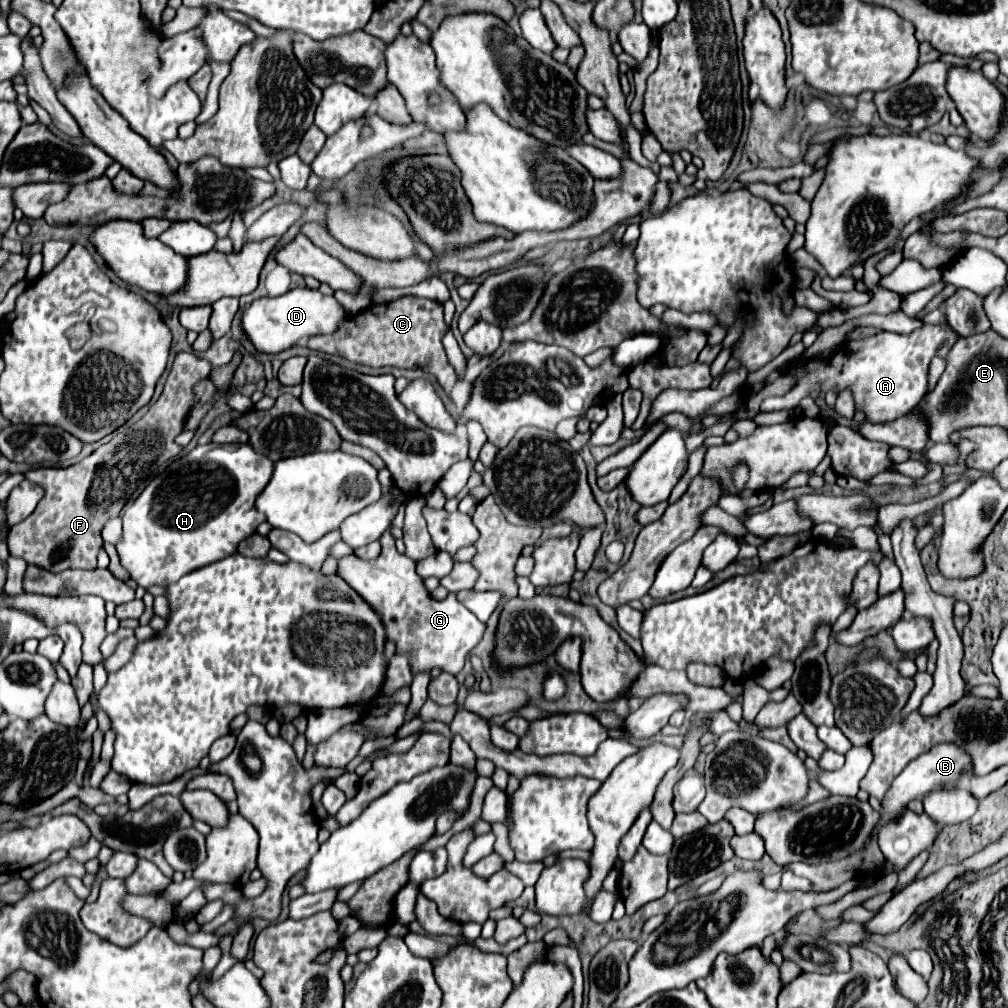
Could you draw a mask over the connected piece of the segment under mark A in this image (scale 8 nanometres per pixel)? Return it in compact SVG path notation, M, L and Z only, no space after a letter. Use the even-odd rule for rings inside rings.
M924 324L920 330L914 330L908 336L896 334L896 332L880 332L872 338L864 340L854 340L854 342L842 342L838 346L838 352L824 364L818 362L794 362L788 372L796 372L798 368L806 366L810 374L802 376L798 384L786 394L786 396L776 396L776 398L766 398L760 404L760 412L774 412L774 410L784 410L784 408L796 408L798 402L808 396L810 392L820 394L830 390L830 388L850 388L854 392L856 408L866 412L866 418L872 422L888 422L896 420L898 416L906 414L910 408L914 408L922 396L926 394L926 372L928 364L934 356L946 358L948 348L952 348L954 338L958 334L948 326L932 326Z

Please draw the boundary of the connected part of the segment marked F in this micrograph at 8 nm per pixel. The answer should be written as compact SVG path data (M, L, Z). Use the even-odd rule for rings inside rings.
M180 352L172 364L172 370L168 374L168 380L164 384L164 390L160 398L150 406L150 410L128 430L120 434L120 438L114 442L114 438L100 446L96 452L92 452L88 458L68 466L68 468L38 468L28 470L26 480L32 484L38 484L44 488L44 496L38 502L36 510L22 520L20 524L14 524L8 532L8 550L12 556L24 558L28 564L38 564L40 568L46 568L50 572L62 572L68 568L84 568L94 570L96 568L96 556L102 548L102 528L106 520L116 518L124 504L132 498L132 494L152 476L158 472L158 468L166 462L170 462L174 456L178 456L184 448L178 446L174 440L182 432L186 418L190 414L190 408L194 404L194 386L200 380L206 380L212 370L212 364L204 358L194 356L192 352Z

